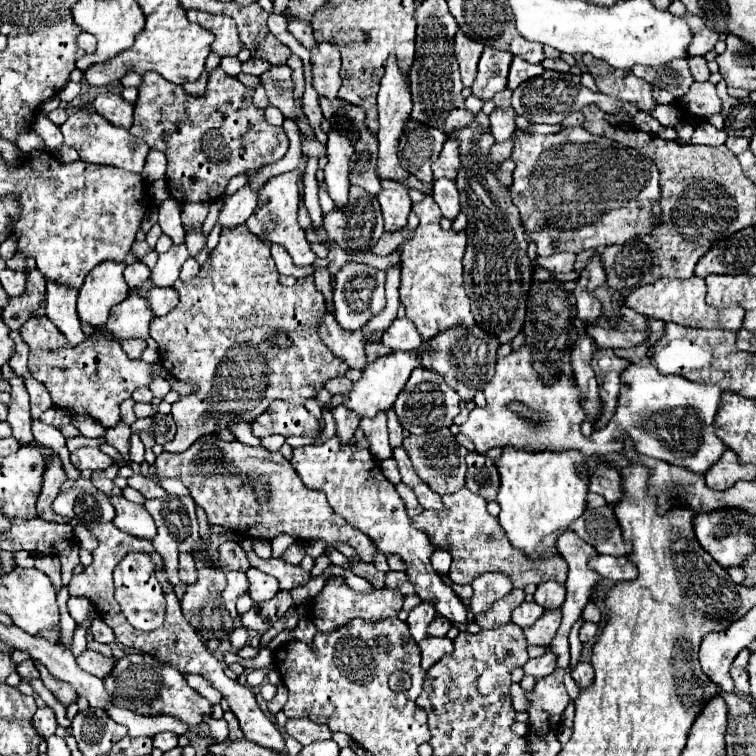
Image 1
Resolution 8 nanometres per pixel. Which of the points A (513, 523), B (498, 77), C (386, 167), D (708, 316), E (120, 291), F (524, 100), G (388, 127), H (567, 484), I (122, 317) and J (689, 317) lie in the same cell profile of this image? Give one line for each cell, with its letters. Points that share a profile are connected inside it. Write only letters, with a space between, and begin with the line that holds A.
A H
B
C G
D J
E
F
I

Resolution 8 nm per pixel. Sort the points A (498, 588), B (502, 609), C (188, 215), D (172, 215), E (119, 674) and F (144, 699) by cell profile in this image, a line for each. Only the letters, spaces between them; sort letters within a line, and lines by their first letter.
A
B
C
D
E F

